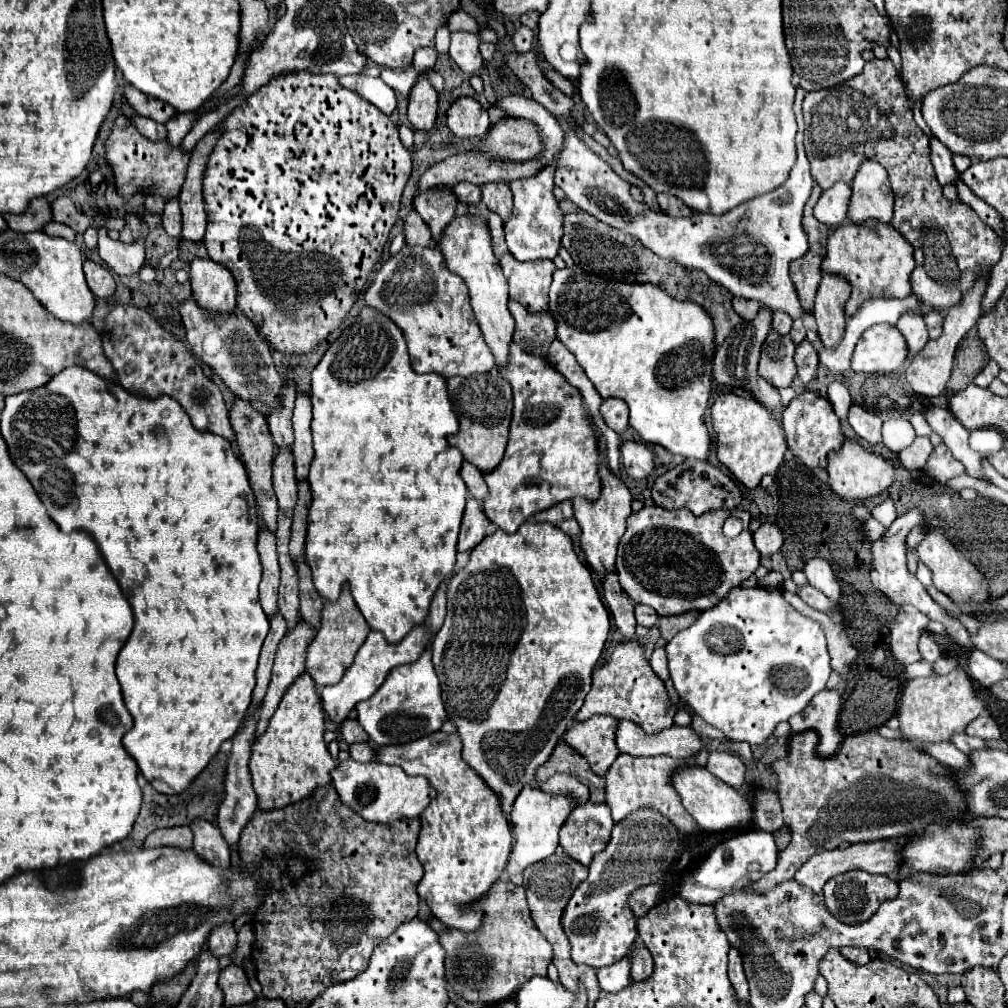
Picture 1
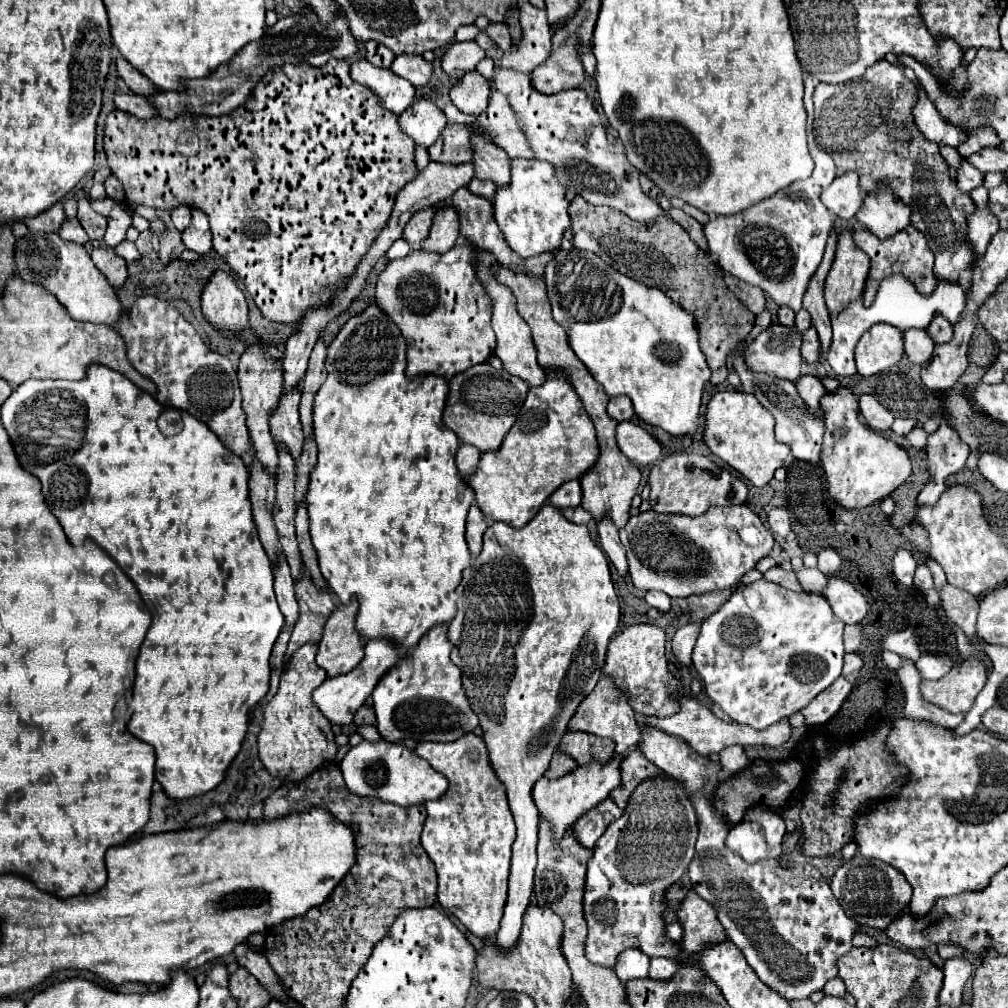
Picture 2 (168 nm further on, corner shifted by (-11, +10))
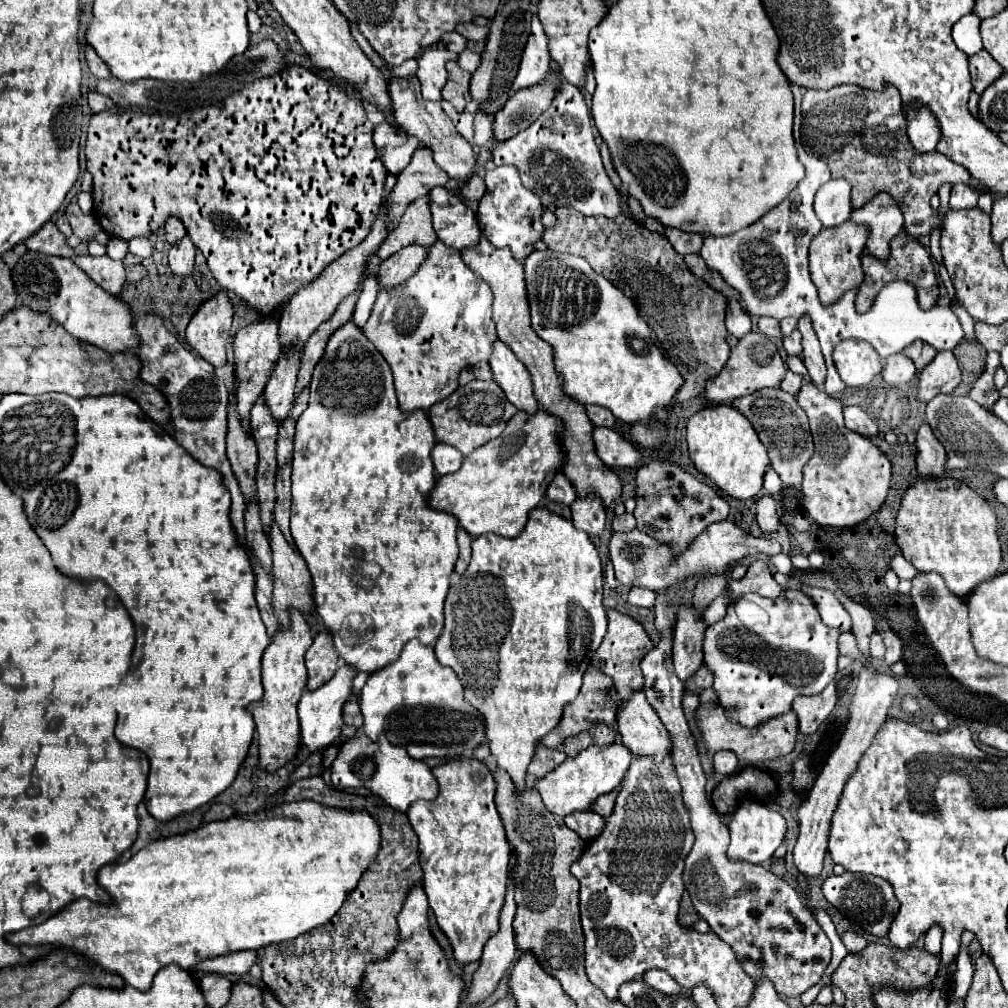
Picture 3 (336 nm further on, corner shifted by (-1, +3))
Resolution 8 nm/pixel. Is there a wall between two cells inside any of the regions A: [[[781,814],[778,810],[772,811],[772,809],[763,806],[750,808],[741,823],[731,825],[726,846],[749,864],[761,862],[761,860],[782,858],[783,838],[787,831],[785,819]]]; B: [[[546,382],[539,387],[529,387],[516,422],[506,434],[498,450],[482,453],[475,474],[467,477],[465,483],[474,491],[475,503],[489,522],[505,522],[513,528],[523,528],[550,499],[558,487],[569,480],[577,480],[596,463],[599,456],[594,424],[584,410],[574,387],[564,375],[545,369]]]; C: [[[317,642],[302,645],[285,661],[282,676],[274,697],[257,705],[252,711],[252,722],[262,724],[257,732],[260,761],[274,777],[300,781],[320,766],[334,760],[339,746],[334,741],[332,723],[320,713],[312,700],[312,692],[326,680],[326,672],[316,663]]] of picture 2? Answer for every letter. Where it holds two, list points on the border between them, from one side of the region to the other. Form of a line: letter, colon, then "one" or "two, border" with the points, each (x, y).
A: one
B: one
C: one

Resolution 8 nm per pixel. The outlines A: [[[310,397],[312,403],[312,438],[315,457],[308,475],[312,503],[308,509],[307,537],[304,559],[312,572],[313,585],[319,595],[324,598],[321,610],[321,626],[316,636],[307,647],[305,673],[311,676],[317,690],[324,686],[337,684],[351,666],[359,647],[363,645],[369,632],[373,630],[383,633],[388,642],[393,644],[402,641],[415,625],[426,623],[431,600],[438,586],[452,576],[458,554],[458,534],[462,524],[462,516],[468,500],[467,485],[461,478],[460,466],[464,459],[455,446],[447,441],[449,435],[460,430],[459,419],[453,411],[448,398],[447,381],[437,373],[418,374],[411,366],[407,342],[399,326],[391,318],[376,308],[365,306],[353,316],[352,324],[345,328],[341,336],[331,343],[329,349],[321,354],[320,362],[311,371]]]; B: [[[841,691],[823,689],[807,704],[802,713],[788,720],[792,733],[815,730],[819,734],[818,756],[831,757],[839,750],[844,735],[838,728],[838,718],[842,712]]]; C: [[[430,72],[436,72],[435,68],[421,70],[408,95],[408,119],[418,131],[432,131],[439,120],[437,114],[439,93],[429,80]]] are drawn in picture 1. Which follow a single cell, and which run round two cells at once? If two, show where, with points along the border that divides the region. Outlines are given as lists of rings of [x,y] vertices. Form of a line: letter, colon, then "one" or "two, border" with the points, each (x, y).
A: two, border (325, 600), (335, 599), (340, 592), (340, 587), (346, 582), (354, 603), (372, 628)
B: one
C: one

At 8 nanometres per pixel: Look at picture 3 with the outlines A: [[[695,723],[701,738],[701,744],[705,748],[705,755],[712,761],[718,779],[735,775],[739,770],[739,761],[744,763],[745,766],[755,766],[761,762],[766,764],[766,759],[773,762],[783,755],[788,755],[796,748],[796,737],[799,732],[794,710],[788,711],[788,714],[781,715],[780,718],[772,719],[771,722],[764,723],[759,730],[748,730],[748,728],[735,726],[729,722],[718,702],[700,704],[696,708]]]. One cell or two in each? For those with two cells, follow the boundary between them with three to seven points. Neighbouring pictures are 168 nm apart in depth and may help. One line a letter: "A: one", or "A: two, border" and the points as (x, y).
A: two, border (710, 759), (720, 750), (725, 749), (730, 750), (739, 760)

